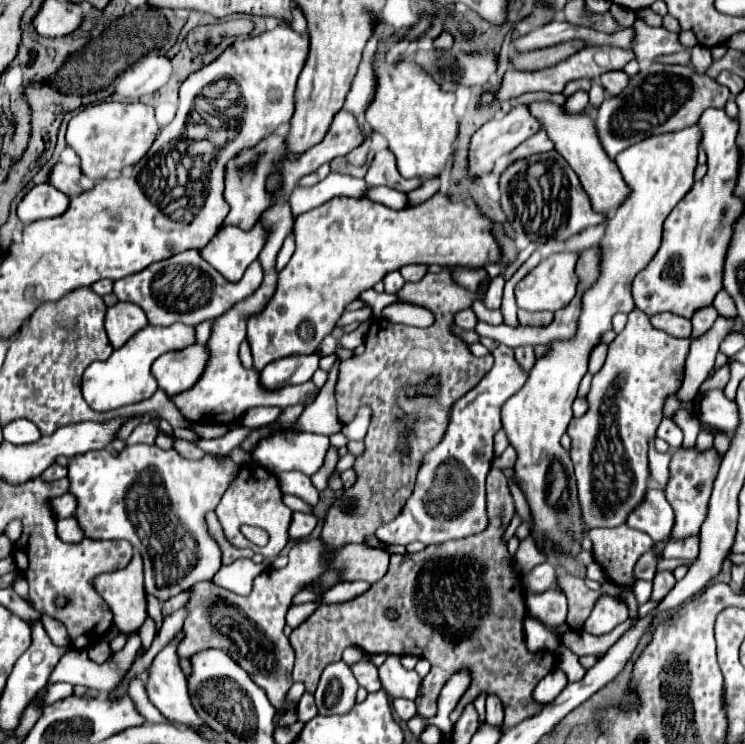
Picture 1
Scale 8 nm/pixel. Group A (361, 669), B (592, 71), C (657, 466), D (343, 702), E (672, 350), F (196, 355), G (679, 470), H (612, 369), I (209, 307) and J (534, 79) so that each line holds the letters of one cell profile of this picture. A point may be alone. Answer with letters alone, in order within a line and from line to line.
A
B J
C
D
E H
F
G
I

